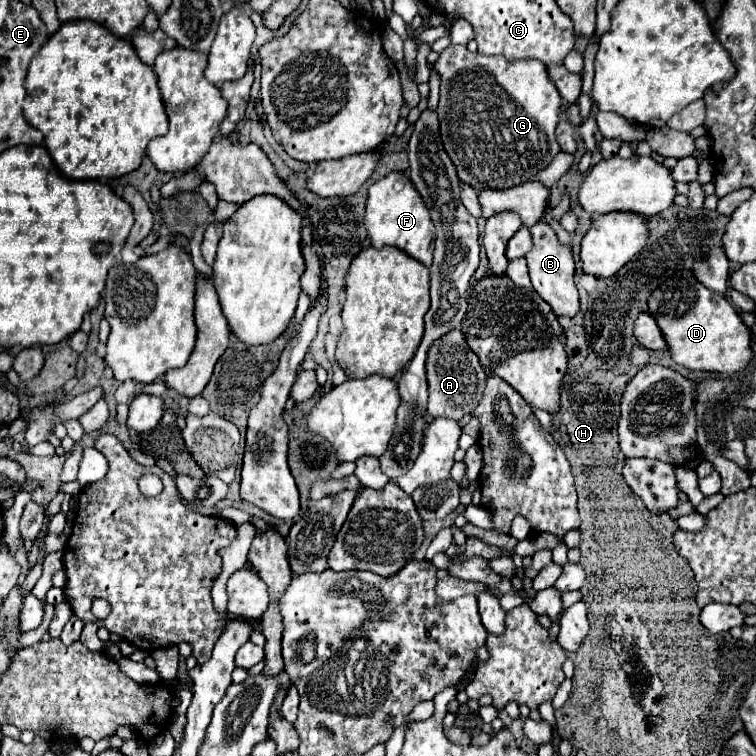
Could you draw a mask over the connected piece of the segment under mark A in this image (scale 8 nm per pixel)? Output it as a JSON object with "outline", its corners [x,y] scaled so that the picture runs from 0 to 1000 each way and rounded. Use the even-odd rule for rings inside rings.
{"outline":[[[607,437],[589,442],[573,460],[567,463],[565,476],[565,503],[567,503],[567,537],[565,545],[573,553],[597,553],[607,558],[610,553],[626,548],[631,534],[636,534],[636,524],[644,508],[644,495],[631,474],[631,468],[620,460],[615,444]]]}

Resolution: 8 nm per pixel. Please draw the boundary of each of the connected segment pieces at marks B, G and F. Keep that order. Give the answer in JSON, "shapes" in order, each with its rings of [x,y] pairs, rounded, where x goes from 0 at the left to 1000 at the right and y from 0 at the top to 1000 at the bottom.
{"shapes":[[[[724,294],[708,296],[702,302],[702,312],[705,312],[705,328],[702,333],[697,333],[697,352],[700,352],[700,365],[702,365],[702,376],[710,384],[710,389],[716,389],[716,394],[731,407],[731,413],[737,418],[745,421],[761,421],[766,413],[766,384],[761,378],[761,344],[755,336],[755,328],[745,325],[731,302]]],[[[591,61],[581,71],[575,93],[583,101],[583,185],[610,241],[620,243],[631,254],[679,249],[705,238],[739,204],[734,167],[742,146],[742,127],[726,106],[721,85],[710,85],[710,79],[687,79],[684,85],[673,85],[671,79],[663,79],[663,74],[636,74],[634,69],[620,69],[618,61]]],[[[515,228],[488,249],[483,302],[493,325],[525,325],[562,352],[570,352],[575,331],[575,302],[567,286],[567,275],[536,228]]]]}

